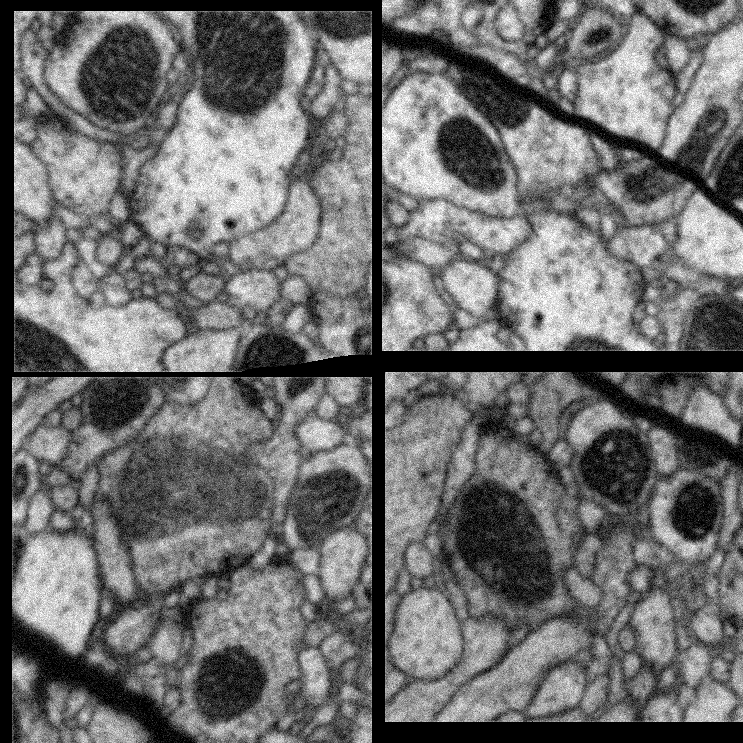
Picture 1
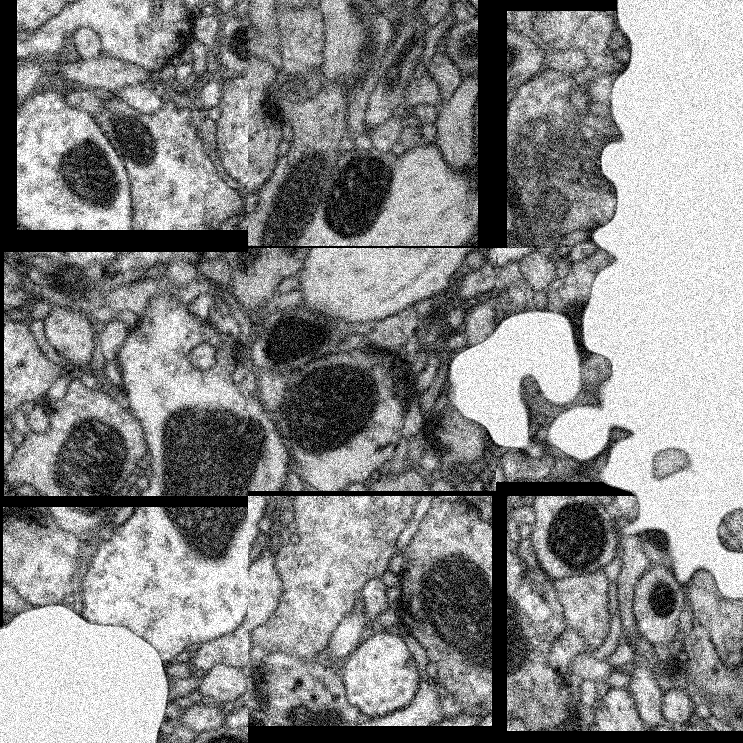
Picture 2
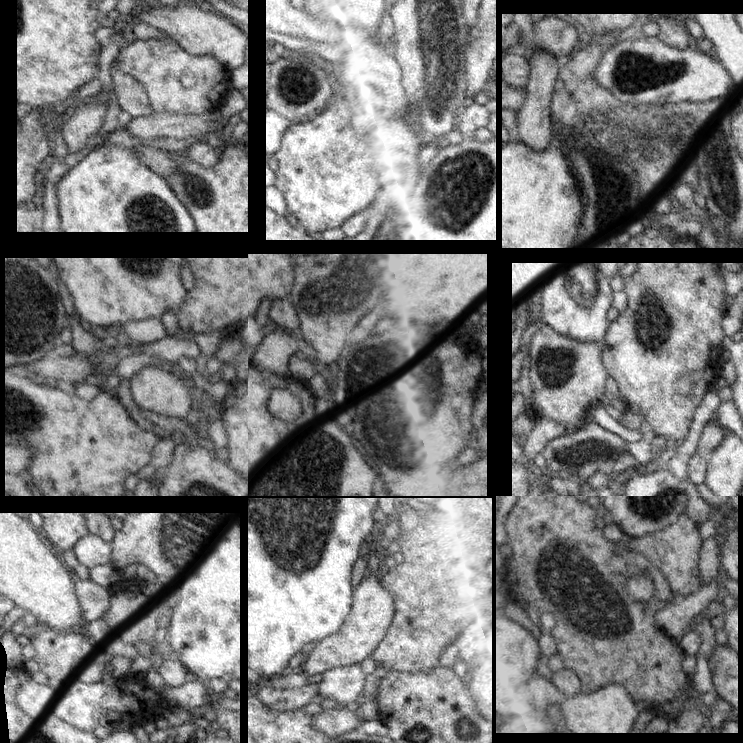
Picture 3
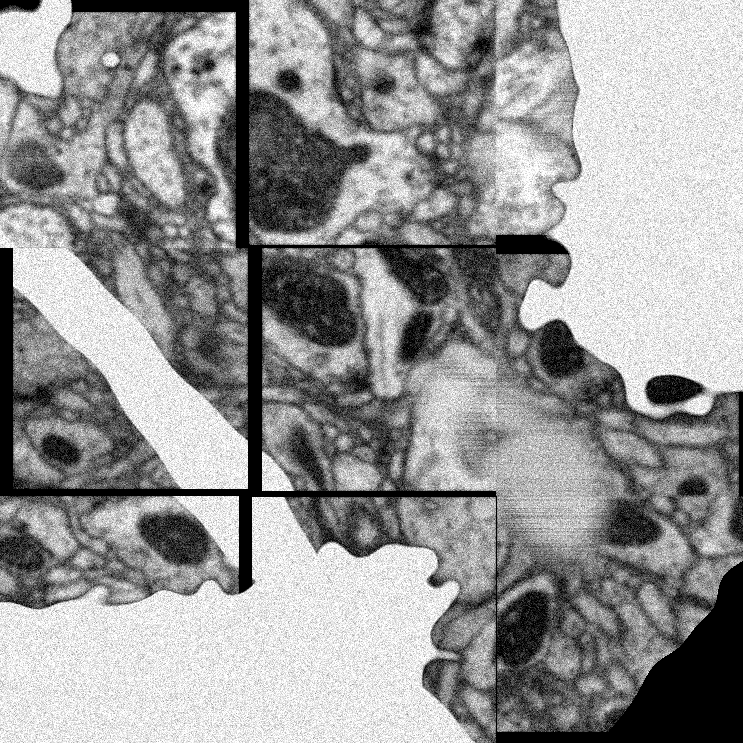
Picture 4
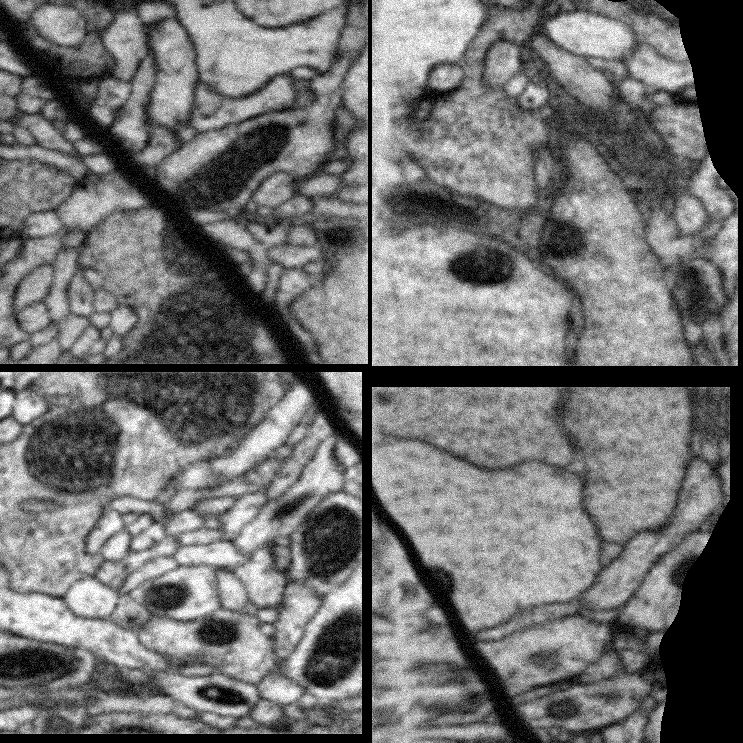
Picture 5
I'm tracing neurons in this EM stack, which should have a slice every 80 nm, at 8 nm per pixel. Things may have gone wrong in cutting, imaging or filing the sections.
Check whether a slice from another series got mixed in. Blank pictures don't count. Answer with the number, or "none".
5

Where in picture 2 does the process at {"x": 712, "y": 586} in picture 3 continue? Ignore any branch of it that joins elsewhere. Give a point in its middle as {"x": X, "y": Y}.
{"x": 569, "y": 646}

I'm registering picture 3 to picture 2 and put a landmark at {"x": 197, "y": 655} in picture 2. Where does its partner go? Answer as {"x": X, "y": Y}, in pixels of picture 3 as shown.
{"x": 306, "y": 663}

